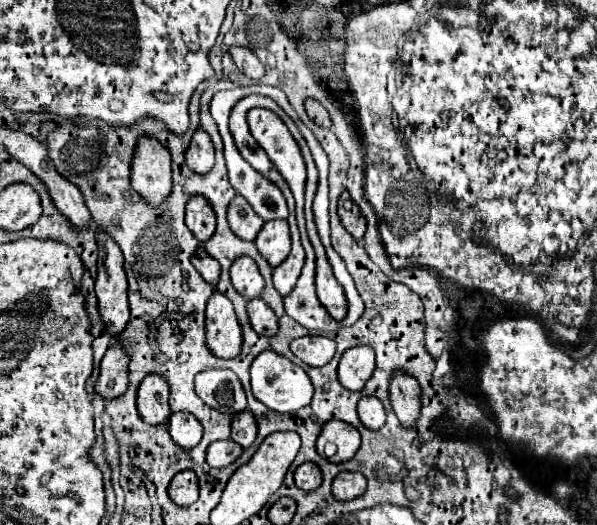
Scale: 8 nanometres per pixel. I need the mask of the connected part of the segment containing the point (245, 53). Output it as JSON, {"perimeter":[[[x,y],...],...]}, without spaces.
{"perimeter":[[[232,45],[228,51],[230,51],[236,67],[238,67],[244,75],[248,75],[248,77],[252,77],[252,79],[260,79],[260,77],[264,75],[264,65],[260,63],[260,59],[258,59],[250,49],[240,47],[240,45]]]}

